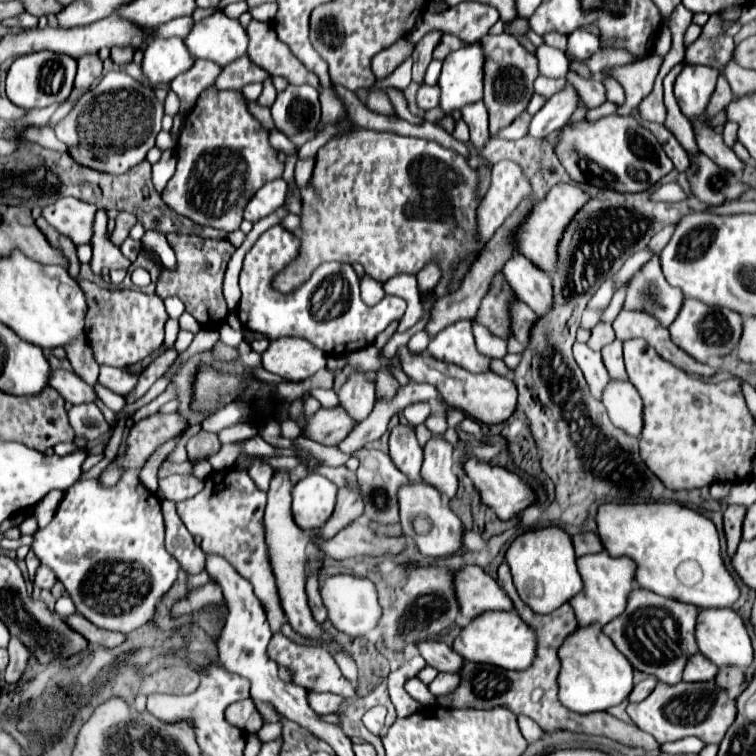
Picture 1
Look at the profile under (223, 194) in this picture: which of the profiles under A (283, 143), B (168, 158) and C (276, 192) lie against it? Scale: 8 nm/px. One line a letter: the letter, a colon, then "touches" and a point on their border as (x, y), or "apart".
A: touches (269, 142)
B: touches (174, 172)
C: touches (256, 192)

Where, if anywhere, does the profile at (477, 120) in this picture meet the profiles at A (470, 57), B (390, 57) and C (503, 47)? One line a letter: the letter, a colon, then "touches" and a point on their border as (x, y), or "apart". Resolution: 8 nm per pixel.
A: touches (471, 104)
B: apart
C: touches (488, 118)

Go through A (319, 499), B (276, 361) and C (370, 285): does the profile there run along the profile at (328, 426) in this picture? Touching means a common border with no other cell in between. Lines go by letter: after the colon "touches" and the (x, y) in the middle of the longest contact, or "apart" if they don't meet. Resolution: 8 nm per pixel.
A: apart
B: apart
C: apart

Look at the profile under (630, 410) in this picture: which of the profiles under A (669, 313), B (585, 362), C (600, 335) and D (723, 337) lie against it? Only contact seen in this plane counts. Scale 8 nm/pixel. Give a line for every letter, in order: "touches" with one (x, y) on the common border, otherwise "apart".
A: apart
B: touches (603, 389)
C: apart
D: apart

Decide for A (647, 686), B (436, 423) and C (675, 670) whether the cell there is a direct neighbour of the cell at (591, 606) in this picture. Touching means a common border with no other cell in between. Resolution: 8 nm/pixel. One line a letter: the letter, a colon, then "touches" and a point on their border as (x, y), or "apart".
A: apart
B: apart
C: touches (624, 610)

